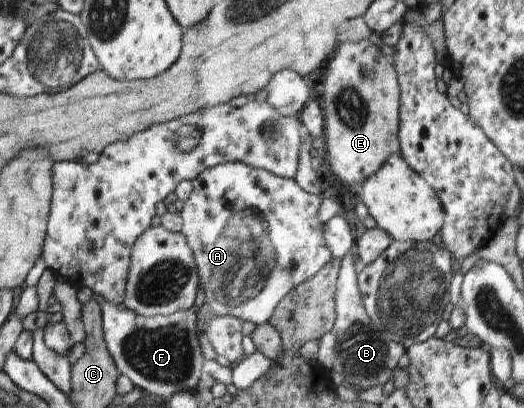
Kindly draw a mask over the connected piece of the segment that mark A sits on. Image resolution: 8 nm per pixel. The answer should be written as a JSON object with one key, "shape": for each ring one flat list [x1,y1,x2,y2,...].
{"shape":[[241,162,222,163,202,171,192,181,192,192,180,212,181,233,194,255,204,303,215,316,235,316,263,325,280,299,295,286,312,278,331,261,318,209,322,199,307,193,293,178,282,178]]}

